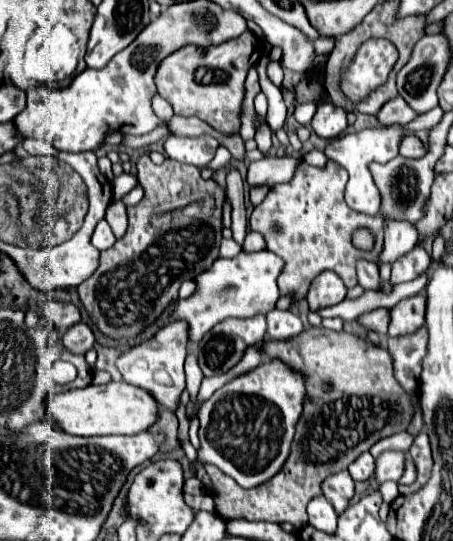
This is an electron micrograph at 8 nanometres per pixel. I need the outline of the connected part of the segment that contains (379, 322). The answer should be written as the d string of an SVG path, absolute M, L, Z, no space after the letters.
M374 309L366 315L362 315L358 319L366 329L378 331L378 333L388 333L388 325L390 325L390 309Z

